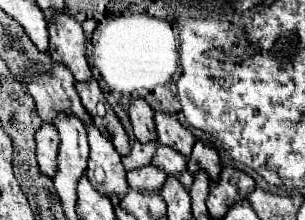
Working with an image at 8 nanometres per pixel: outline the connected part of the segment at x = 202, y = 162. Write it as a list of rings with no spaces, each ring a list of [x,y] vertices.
[[[196,141],[194,149],[192,149],[192,155],[188,159],[188,171],[194,175],[196,171],[206,171],[210,175],[210,183],[216,183],[218,181],[218,175],[222,171],[220,167],[220,159],[218,159],[218,153],[214,147],[206,145],[206,143],[200,143]]]

